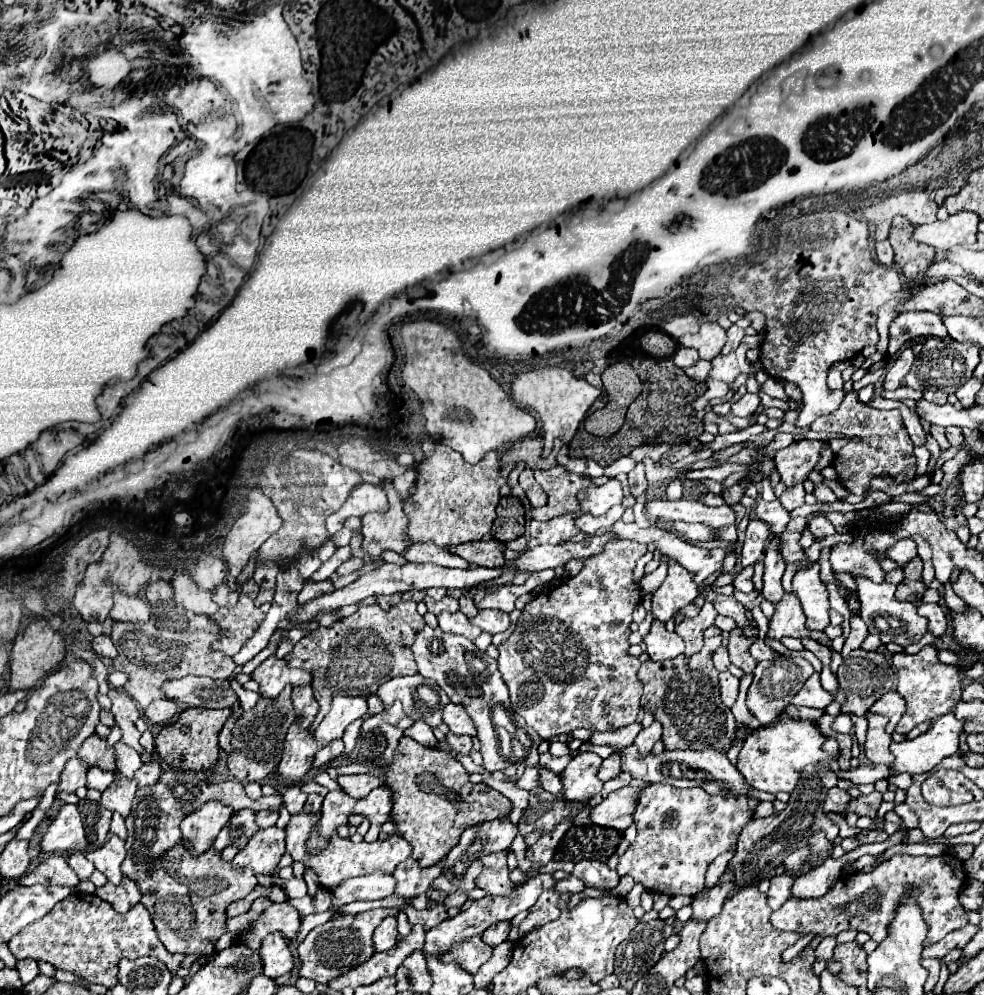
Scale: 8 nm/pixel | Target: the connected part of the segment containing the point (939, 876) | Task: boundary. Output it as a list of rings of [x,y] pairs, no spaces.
[[[895,854],[887,862],[879,864],[873,872],[855,872],[841,876],[835,886],[821,898],[789,898],[779,910],[771,914],[771,924],[781,930],[795,930],[801,936],[813,934],[815,938],[837,936],[843,930],[867,932],[875,942],[883,942],[887,938],[887,924],[891,924],[895,916],[895,908],[899,908],[899,900],[907,896],[907,892],[915,892],[915,900],[921,906],[923,920],[929,928],[926,944],[936,943],[945,934],[967,924],[967,912],[959,902],[959,892],[965,884],[963,862],[953,854],[941,856],[909,856]]]

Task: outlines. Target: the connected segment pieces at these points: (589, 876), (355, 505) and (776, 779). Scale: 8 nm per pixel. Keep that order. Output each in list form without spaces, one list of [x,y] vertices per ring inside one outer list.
[[[581,860],[575,864],[573,874],[591,888],[615,888],[619,884],[619,874],[603,862]]]
[[[365,482],[357,486],[355,492],[351,492],[351,496],[347,498],[347,502],[327,518],[327,530],[333,536],[343,528],[343,522],[347,518],[363,518],[369,512],[387,512],[387,496],[381,488]]]
[[[781,720],[777,726],[765,726],[751,732],[745,740],[739,758],[737,770],[745,776],[745,780],[757,788],[771,794],[777,792],[793,792],[797,782],[801,780],[801,770],[809,764],[827,764],[831,766],[839,756],[831,756],[823,750],[825,736],[819,732],[815,722],[807,720]]]

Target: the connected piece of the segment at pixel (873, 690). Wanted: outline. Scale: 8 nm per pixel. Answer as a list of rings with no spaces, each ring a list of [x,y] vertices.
[[[853,650],[843,664],[837,670],[837,678],[839,678],[839,686],[845,692],[845,702],[841,704],[841,714],[855,714],[855,716],[867,716],[869,708],[893,688],[893,668],[887,660],[887,656],[879,650],[875,652],[867,652],[867,650]]]

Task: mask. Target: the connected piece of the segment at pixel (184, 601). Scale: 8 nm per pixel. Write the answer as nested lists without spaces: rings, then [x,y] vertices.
[[[187,574],[173,578],[171,584],[175,590],[175,602],[181,604],[183,608],[187,608],[195,614],[205,614],[205,616],[211,616],[219,610],[219,606],[213,604],[213,600],[211,600],[211,592],[197,588],[197,584]]]

